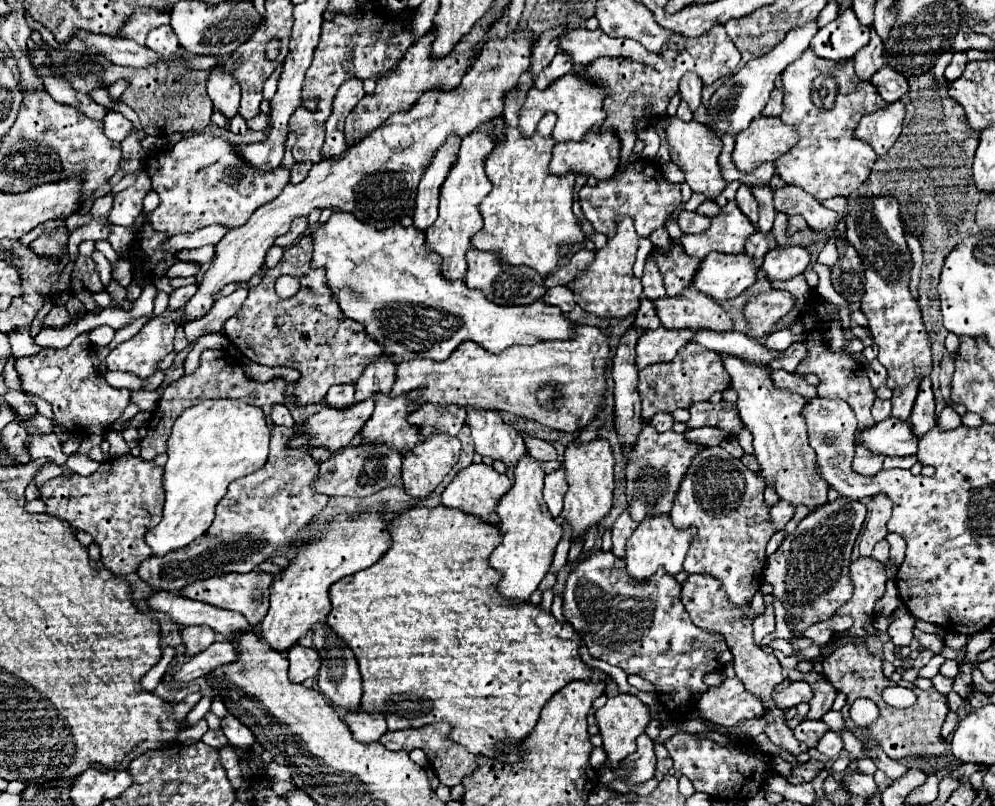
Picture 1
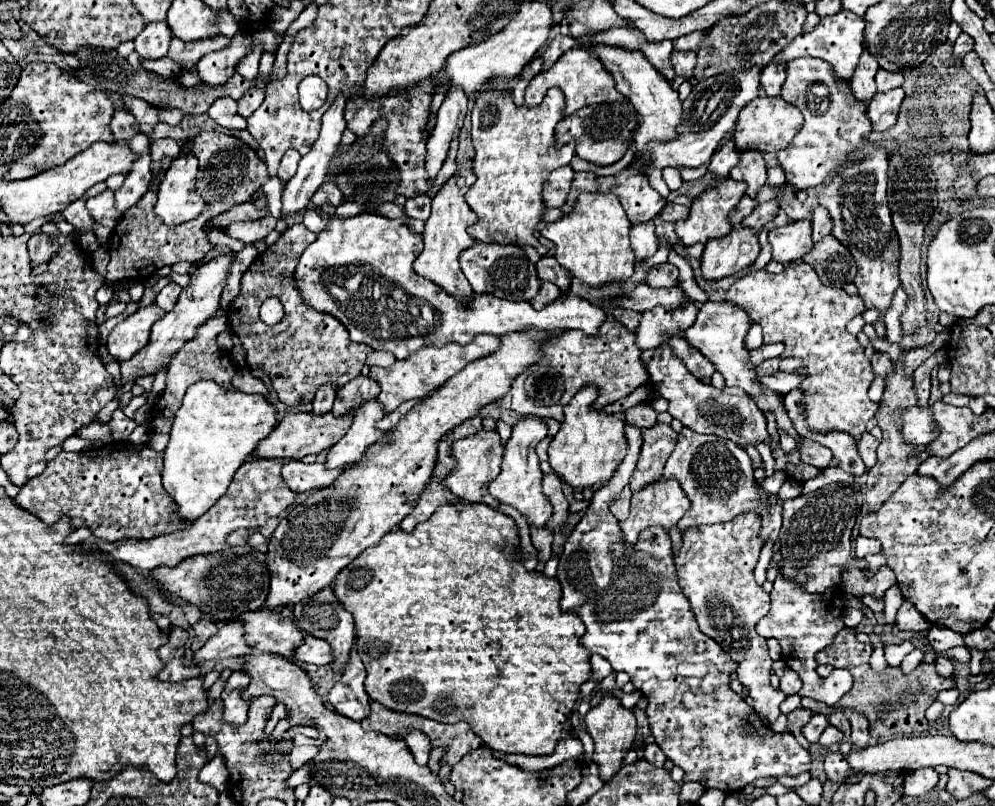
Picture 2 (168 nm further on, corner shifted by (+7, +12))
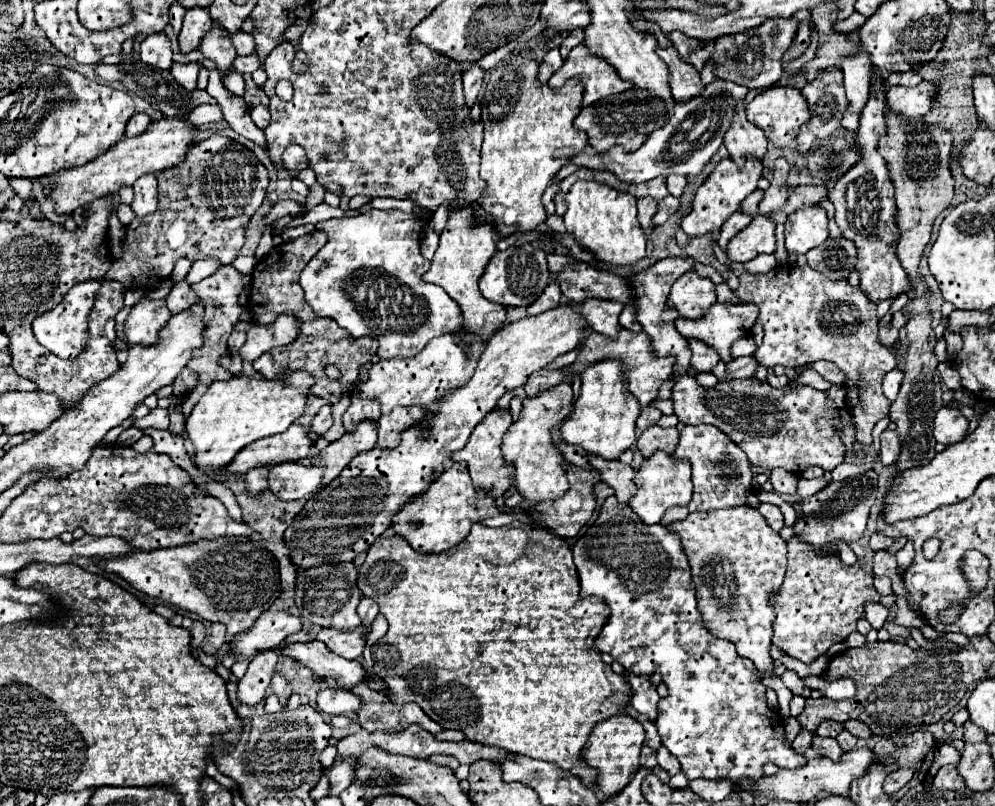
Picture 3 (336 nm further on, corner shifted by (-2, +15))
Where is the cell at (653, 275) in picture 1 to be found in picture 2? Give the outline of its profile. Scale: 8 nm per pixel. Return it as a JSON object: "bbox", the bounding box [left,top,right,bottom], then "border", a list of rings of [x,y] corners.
{"bbox":[631,222,657,260],"border":[[[643,222],[631,226],[631,248],[637,256],[637,260],[647,260],[657,252],[657,236],[655,236],[655,224]]]}

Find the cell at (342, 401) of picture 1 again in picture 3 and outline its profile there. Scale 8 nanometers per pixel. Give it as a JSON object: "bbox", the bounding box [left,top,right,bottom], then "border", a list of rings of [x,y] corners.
{"bbox":[310,405,332,435],"border":[[[324,405],[318,415],[312,419],[312,425],[310,425],[310,431],[316,433],[316,435],[324,435],[328,429],[332,427],[332,415],[330,415],[330,405]]]}

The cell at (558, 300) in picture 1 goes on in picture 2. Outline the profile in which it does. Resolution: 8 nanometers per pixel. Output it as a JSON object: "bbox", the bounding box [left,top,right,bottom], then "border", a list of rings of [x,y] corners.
{"bbox":[531,282,561,308],"border":[[[543,282],[541,288],[539,288],[539,294],[531,300],[531,304],[533,304],[535,308],[543,308],[543,304],[549,304],[549,302],[553,302],[553,300],[559,298],[559,296],[561,296],[559,286],[555,286],[553,282]]]}

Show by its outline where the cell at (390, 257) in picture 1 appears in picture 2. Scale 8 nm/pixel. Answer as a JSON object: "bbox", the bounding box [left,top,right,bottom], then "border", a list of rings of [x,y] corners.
{"bbox":[295,212,605,358],"border":[[[371,212],[351,218],[335,216],[301,254],[295,270],[295,286],[301,290],[305,304],[341,320],[353,342],[391,352],[397,358],[407,358],[427,346],[439,348],[449,342],[469,344],[479,334],[503,336],[531,328],[545,332],[577,328],[593,336],[599,324],[605,322],[603,310],[579,296],[557,298],[541,310],[535,310],[531,302],[513,302],[487,294],[473,294],[467,302],[459,302],[413,270],[413,260],[421,250],[421,236],[401,220]]]}

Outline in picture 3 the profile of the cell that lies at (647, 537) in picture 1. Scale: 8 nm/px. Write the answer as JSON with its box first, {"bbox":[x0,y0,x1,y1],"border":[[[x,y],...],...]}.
{"bbox":[628,451,692,525],"border":[[[656,451],[652,457],[648,457],[640,463],[640,467],[636,469],[636,475],[634,475],[634,483],[636,483],[636,493],[632,495],[628,505],[642,517],[642,521],[646,525],[660,523],[660,519],[668,507],[688,505],[688,501],[692,499],[692,481],[690,481],[688,461],[684,461],[684,459],[674,461],[674,457],[664,451]]]}

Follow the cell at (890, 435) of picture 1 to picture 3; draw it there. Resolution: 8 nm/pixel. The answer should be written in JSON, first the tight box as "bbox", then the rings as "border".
{"bbox":[934,407,968,445],"border":[[[942,407],[934,419],[934,439],[944,445],[962,441],[968,435],[968,419],[952,407]]]}

